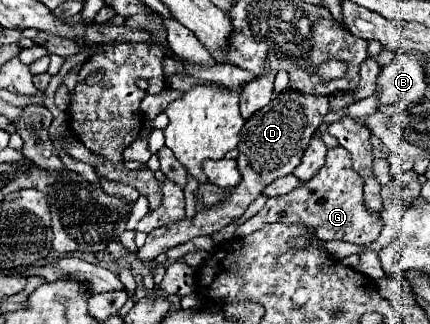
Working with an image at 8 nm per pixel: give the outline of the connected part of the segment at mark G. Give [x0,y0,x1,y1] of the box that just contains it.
[235,147,381,245]

